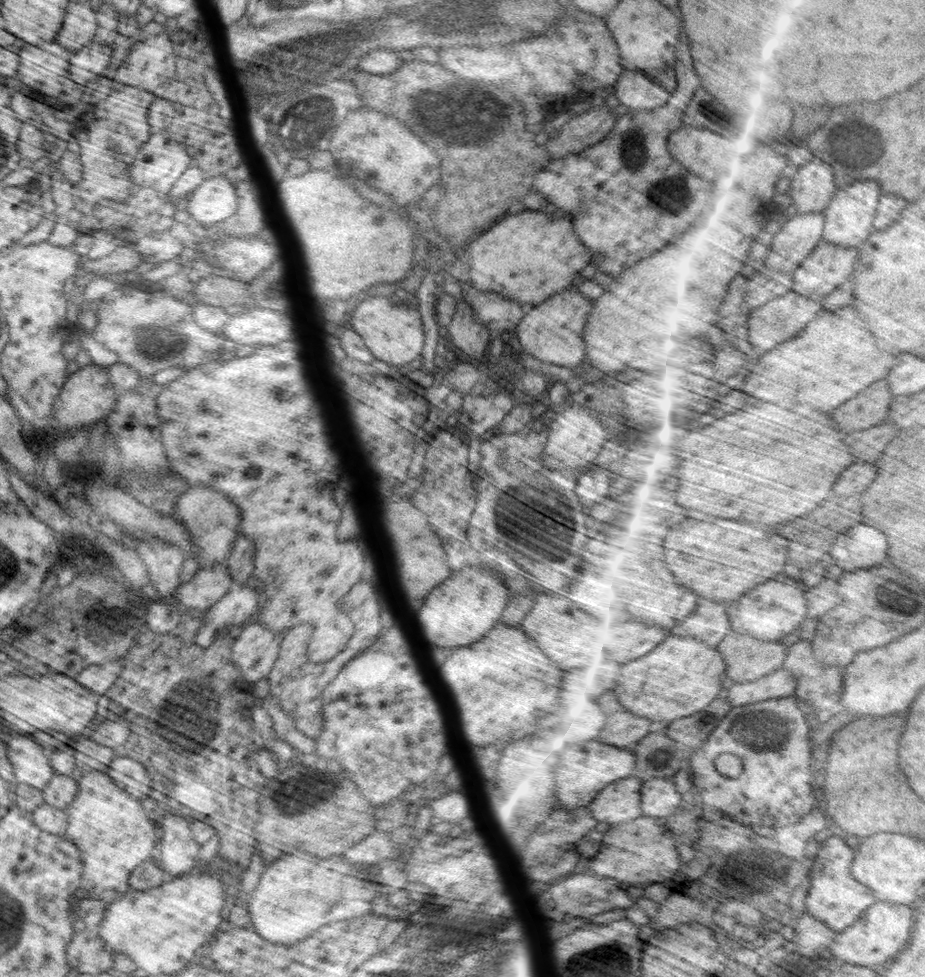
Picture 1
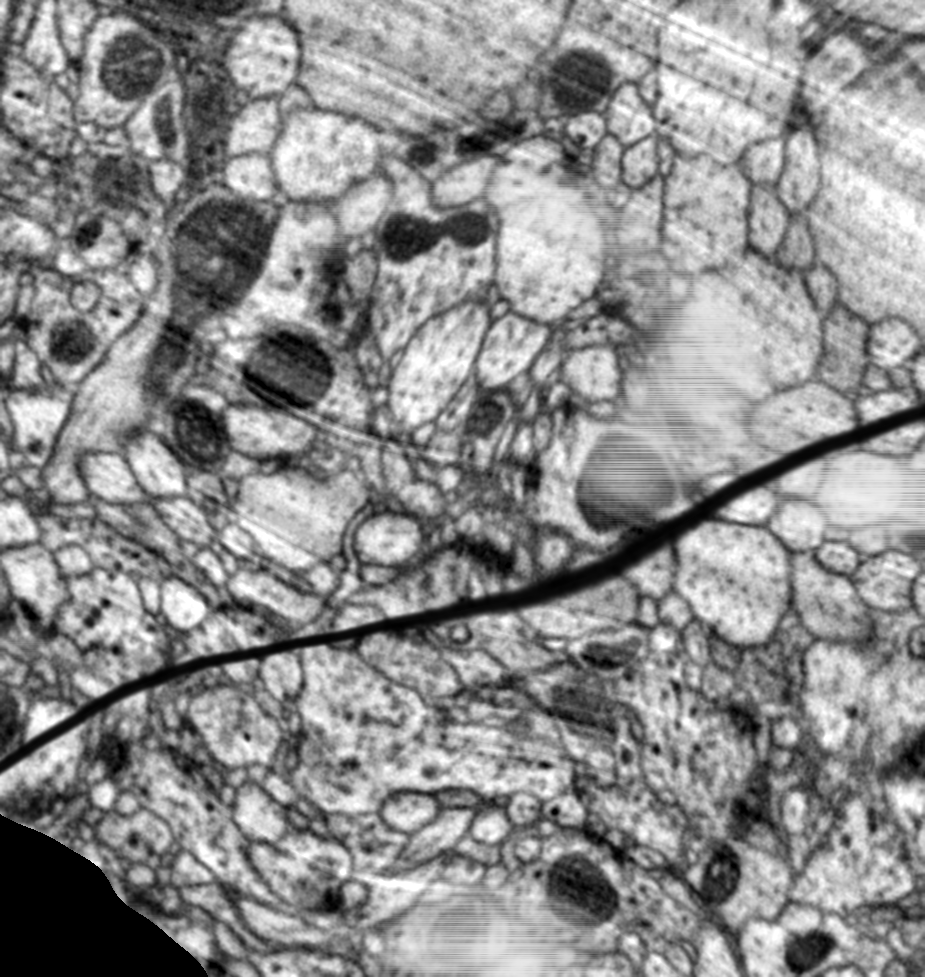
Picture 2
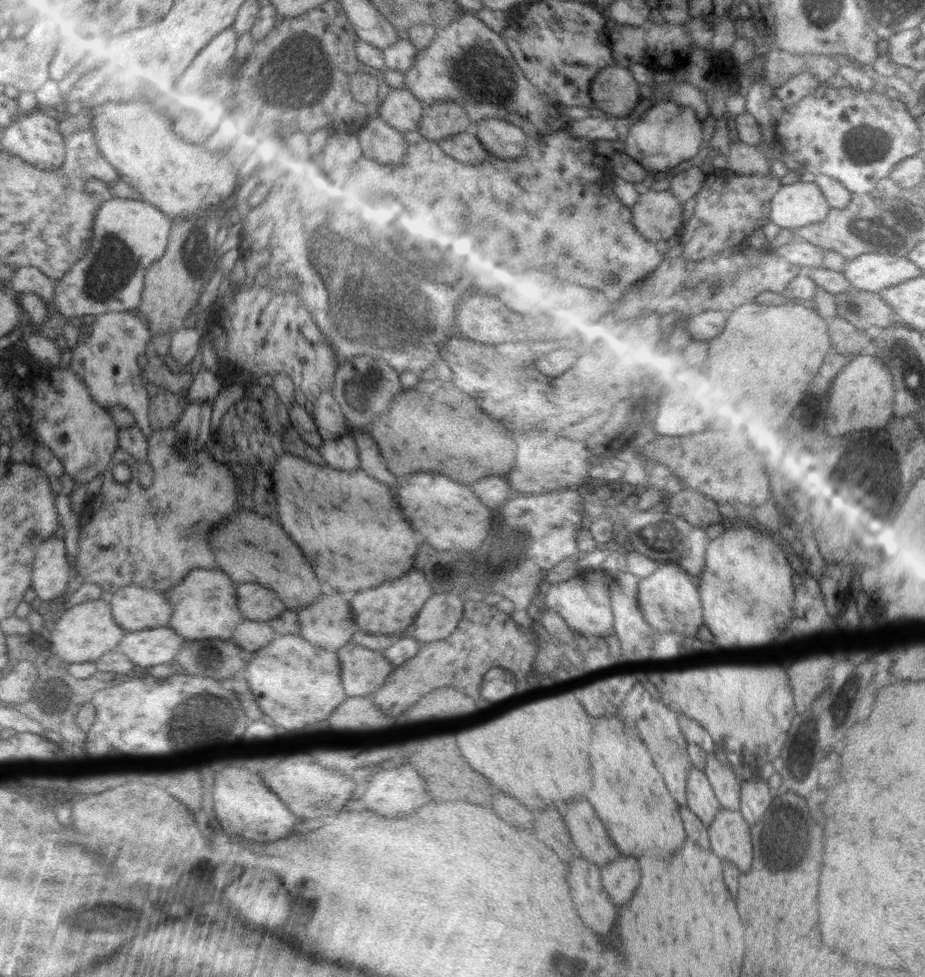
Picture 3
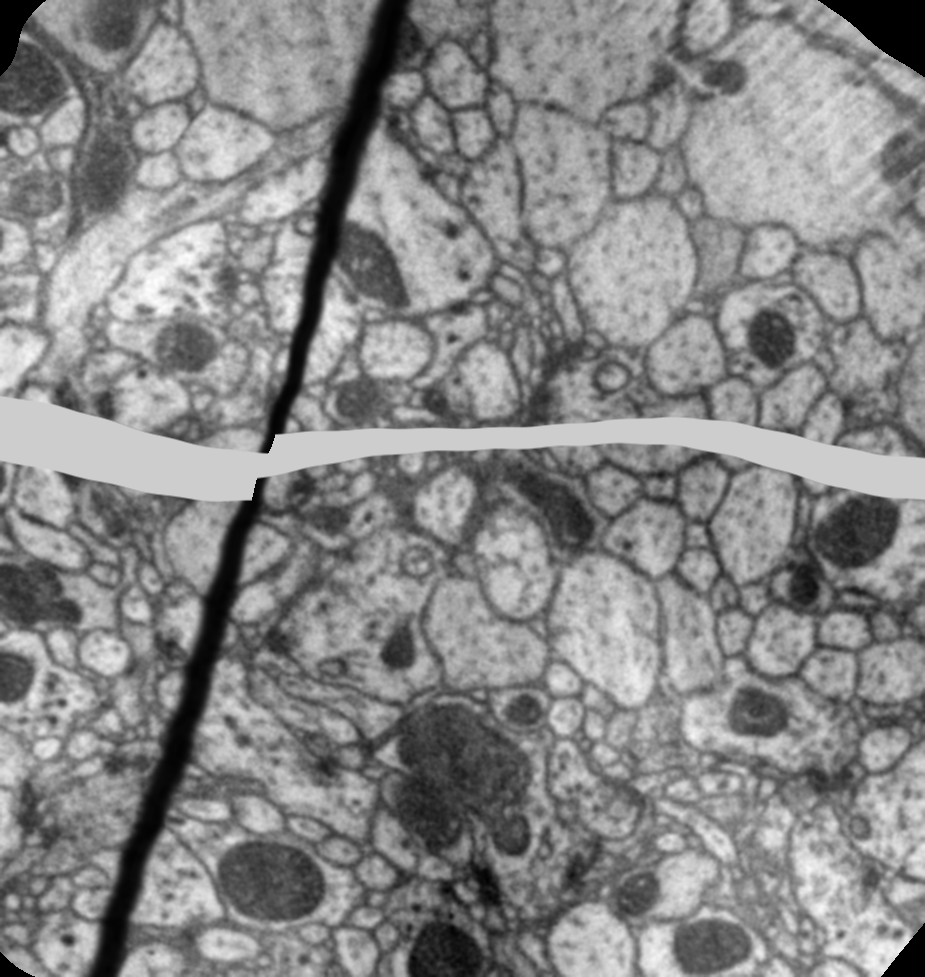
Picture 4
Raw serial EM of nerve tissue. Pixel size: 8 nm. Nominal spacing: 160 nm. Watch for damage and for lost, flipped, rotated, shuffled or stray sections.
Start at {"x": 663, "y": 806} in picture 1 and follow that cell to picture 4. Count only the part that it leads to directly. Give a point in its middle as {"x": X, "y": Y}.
{"x": 840, "y": 626}

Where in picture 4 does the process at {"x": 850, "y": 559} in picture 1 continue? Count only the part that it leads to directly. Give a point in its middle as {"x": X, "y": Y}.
{"x": 768, "y": 250}

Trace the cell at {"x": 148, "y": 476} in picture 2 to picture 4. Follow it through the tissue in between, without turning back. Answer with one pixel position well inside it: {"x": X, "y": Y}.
{"x": 43, "y": 493}

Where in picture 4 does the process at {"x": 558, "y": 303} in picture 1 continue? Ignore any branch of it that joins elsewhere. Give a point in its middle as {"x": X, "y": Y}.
{"x": 396, "y": 351}

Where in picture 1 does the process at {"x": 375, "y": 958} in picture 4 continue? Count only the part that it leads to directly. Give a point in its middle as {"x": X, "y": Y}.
{"x": 97, "y": 679}

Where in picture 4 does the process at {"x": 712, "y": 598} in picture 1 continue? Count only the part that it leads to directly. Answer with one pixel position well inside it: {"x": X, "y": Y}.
{"x": 687, "y": 359}

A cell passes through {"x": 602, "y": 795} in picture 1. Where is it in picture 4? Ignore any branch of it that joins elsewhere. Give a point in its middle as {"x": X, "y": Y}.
{"x": 832, "y": 672}

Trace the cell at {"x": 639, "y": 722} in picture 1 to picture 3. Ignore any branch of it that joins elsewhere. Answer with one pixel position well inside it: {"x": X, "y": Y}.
{"x": 252, "y": 635}

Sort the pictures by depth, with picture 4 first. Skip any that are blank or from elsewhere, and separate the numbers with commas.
4, 3, 2, 1

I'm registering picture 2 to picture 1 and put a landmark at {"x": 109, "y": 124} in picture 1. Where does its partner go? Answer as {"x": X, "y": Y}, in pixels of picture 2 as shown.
{"x": 45, "y": 609}

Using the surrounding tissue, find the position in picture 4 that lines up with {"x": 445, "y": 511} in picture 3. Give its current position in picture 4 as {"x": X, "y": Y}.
{"x": 523, "y": 596}

